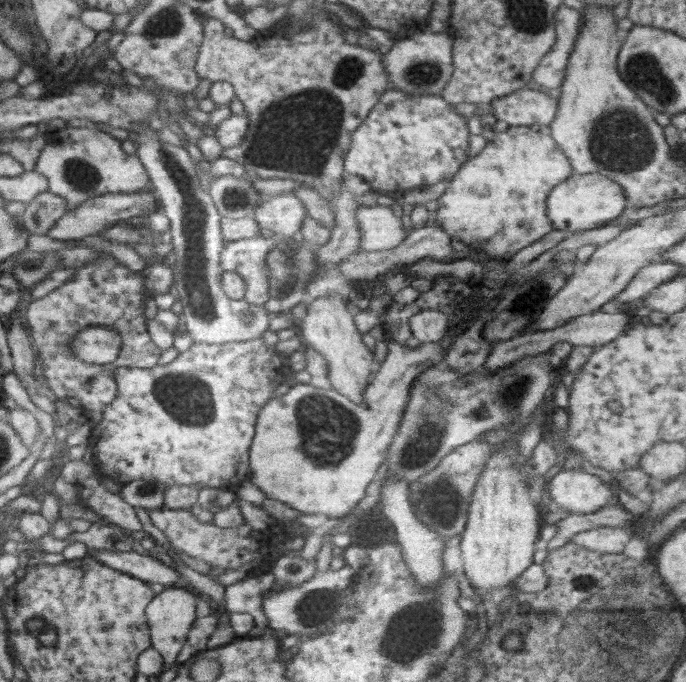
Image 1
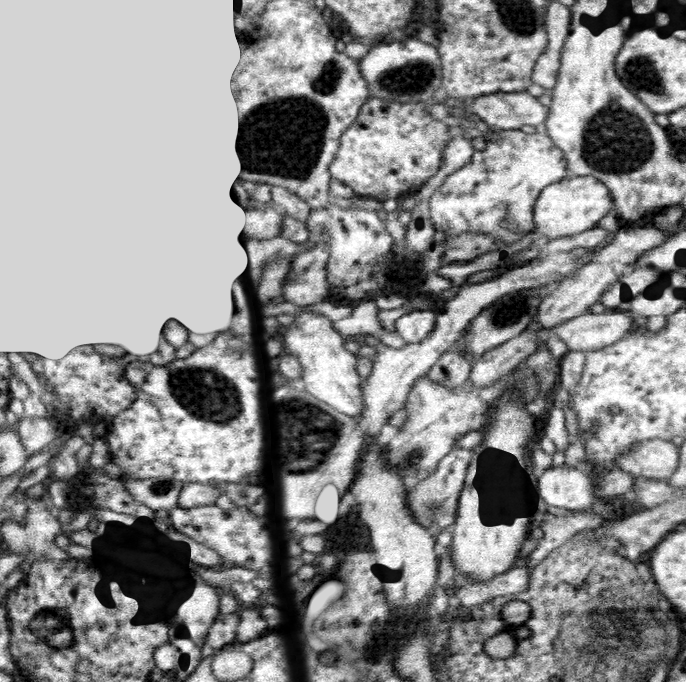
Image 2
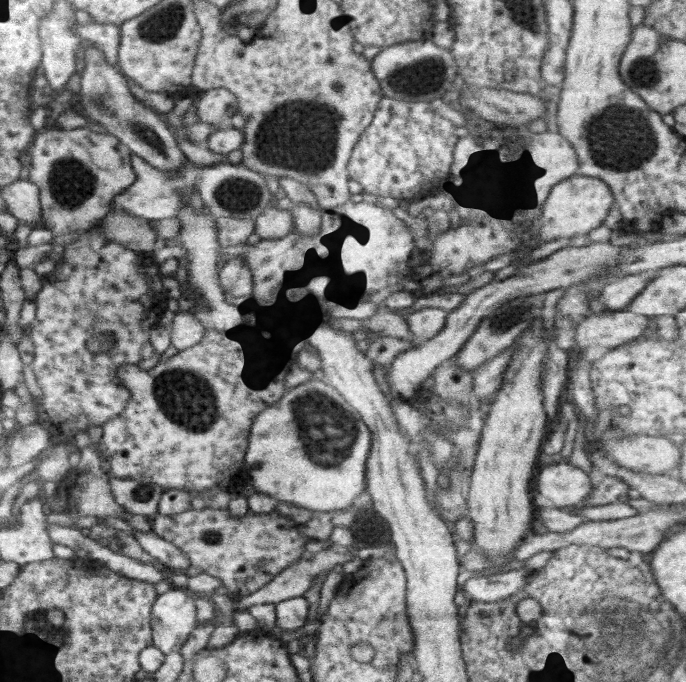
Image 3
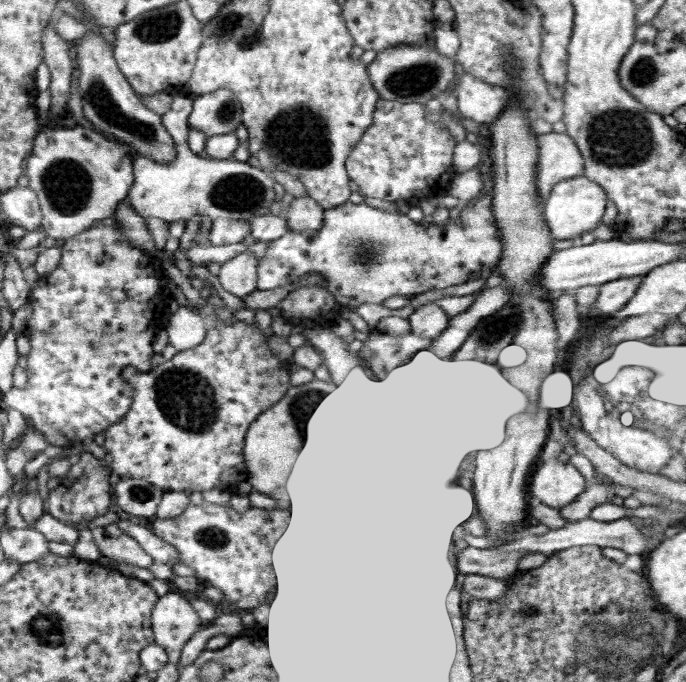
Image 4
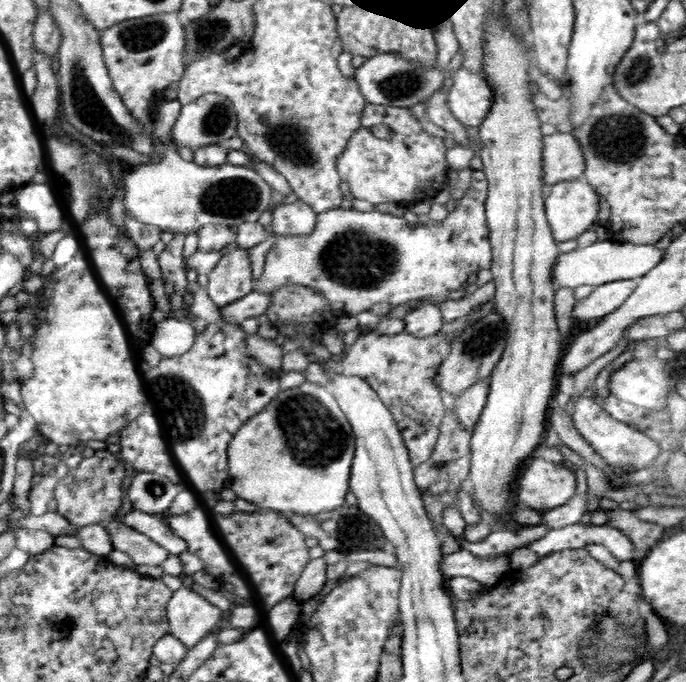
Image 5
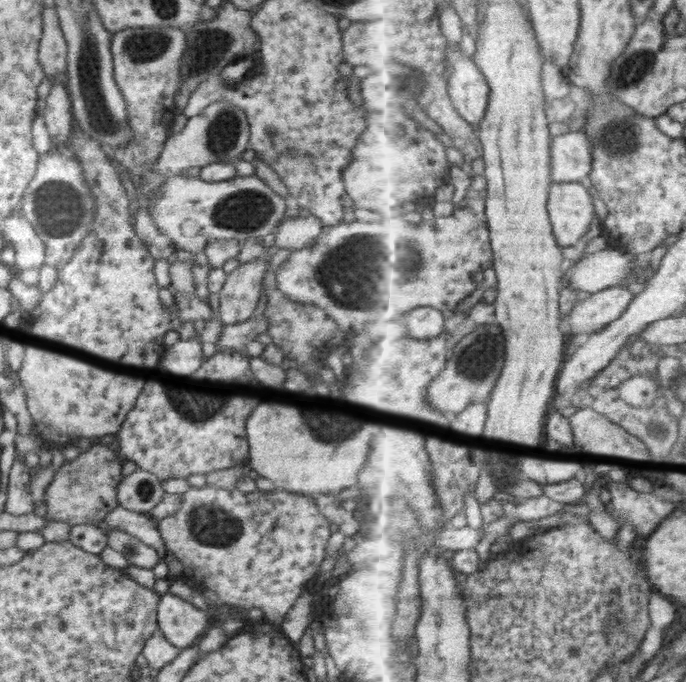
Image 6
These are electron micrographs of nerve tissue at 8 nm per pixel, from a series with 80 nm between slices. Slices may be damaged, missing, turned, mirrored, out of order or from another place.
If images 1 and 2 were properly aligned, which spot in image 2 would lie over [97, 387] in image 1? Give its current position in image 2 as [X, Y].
[107, 385]

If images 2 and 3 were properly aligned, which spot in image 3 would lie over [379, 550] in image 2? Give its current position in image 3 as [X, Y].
[400, 546]

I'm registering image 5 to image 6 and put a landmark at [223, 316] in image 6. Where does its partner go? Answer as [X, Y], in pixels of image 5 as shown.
[215, 298]

